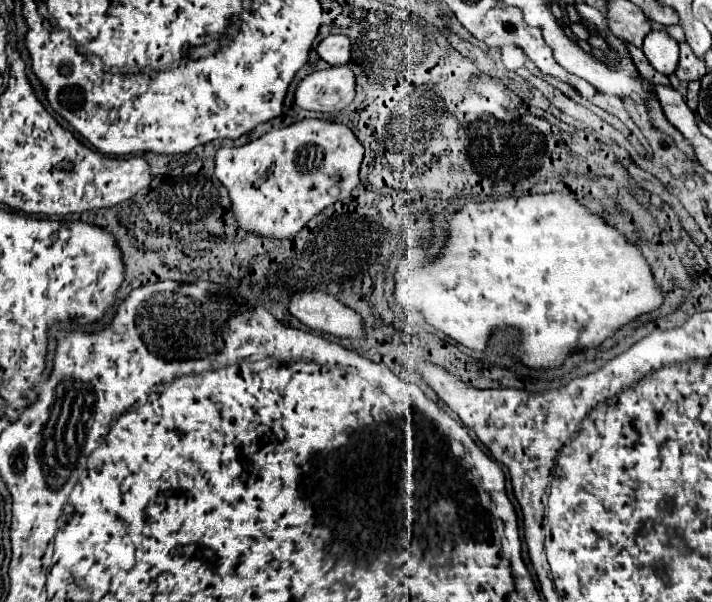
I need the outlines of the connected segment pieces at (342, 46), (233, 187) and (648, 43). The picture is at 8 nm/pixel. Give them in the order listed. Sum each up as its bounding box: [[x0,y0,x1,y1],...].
[[316,36,352,66],[214,120,362,240],[642,30,678,76]]

